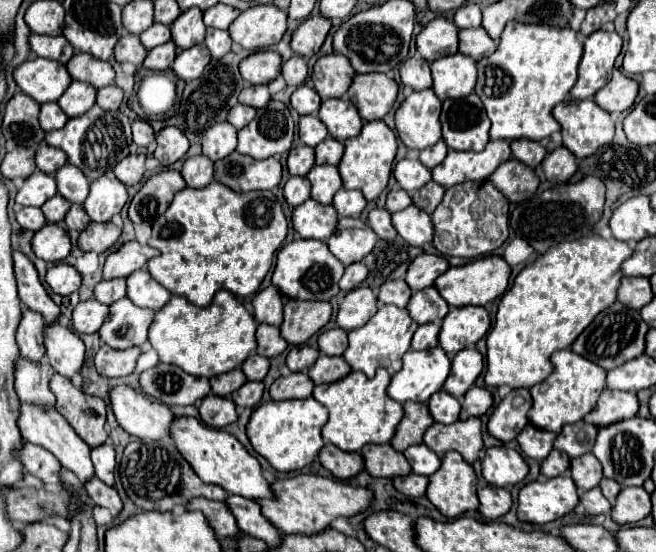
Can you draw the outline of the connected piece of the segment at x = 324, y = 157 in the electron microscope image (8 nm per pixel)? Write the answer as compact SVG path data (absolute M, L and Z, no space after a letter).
M326 138L314 150L316 150L316 164L334 164L336 166L342 160L344 144L334 138Z

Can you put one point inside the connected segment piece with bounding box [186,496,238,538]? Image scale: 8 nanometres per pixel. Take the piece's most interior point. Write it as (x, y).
(220, 519)

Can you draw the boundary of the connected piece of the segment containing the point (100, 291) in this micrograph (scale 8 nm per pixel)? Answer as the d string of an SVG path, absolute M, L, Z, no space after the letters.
M116 278L116 280L102 280L96 290L94 296L98 302L102 304L114 304L116 300L126 296L126 278Z

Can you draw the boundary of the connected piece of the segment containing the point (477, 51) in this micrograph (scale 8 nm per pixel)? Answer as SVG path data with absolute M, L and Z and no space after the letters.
M474 28L474 30L460 30L460 48L458 52L472 56L474 60L482 60L484 56L490 56L496 50L496 42L484 32L484 28Z

